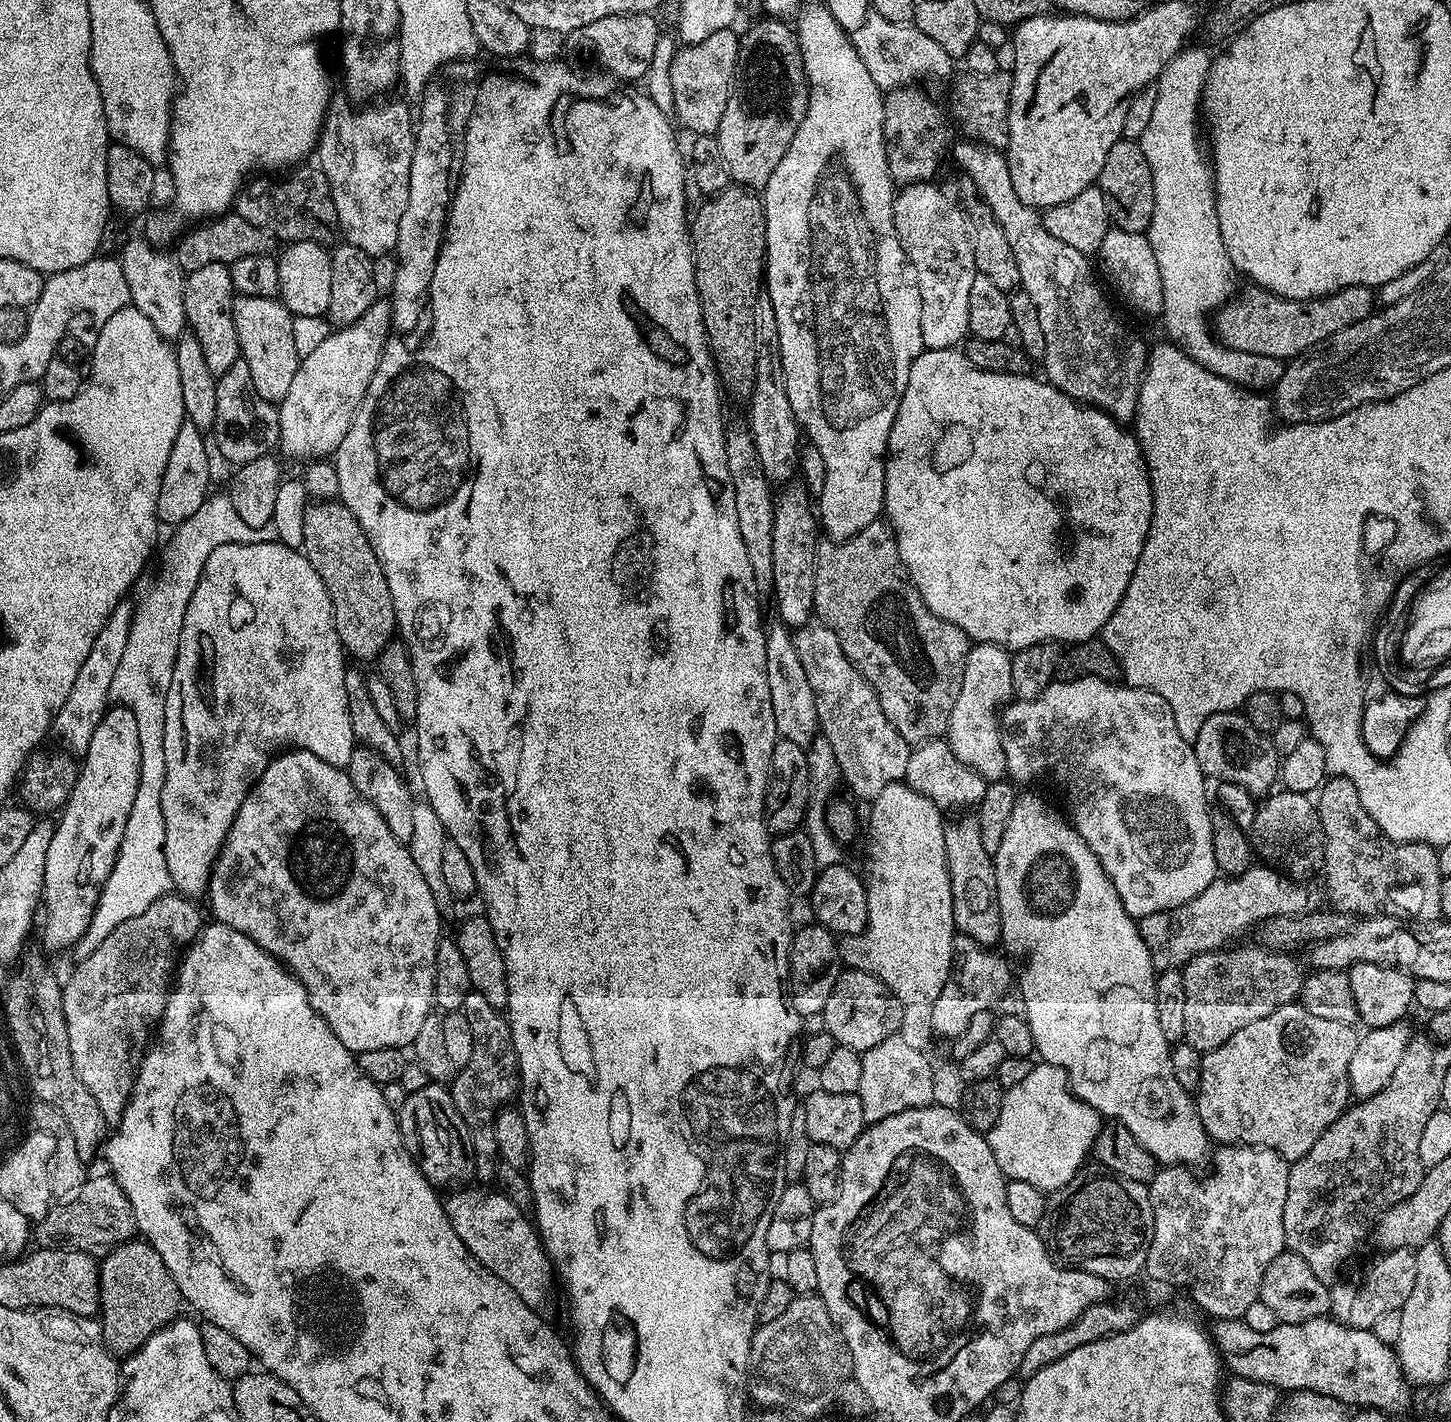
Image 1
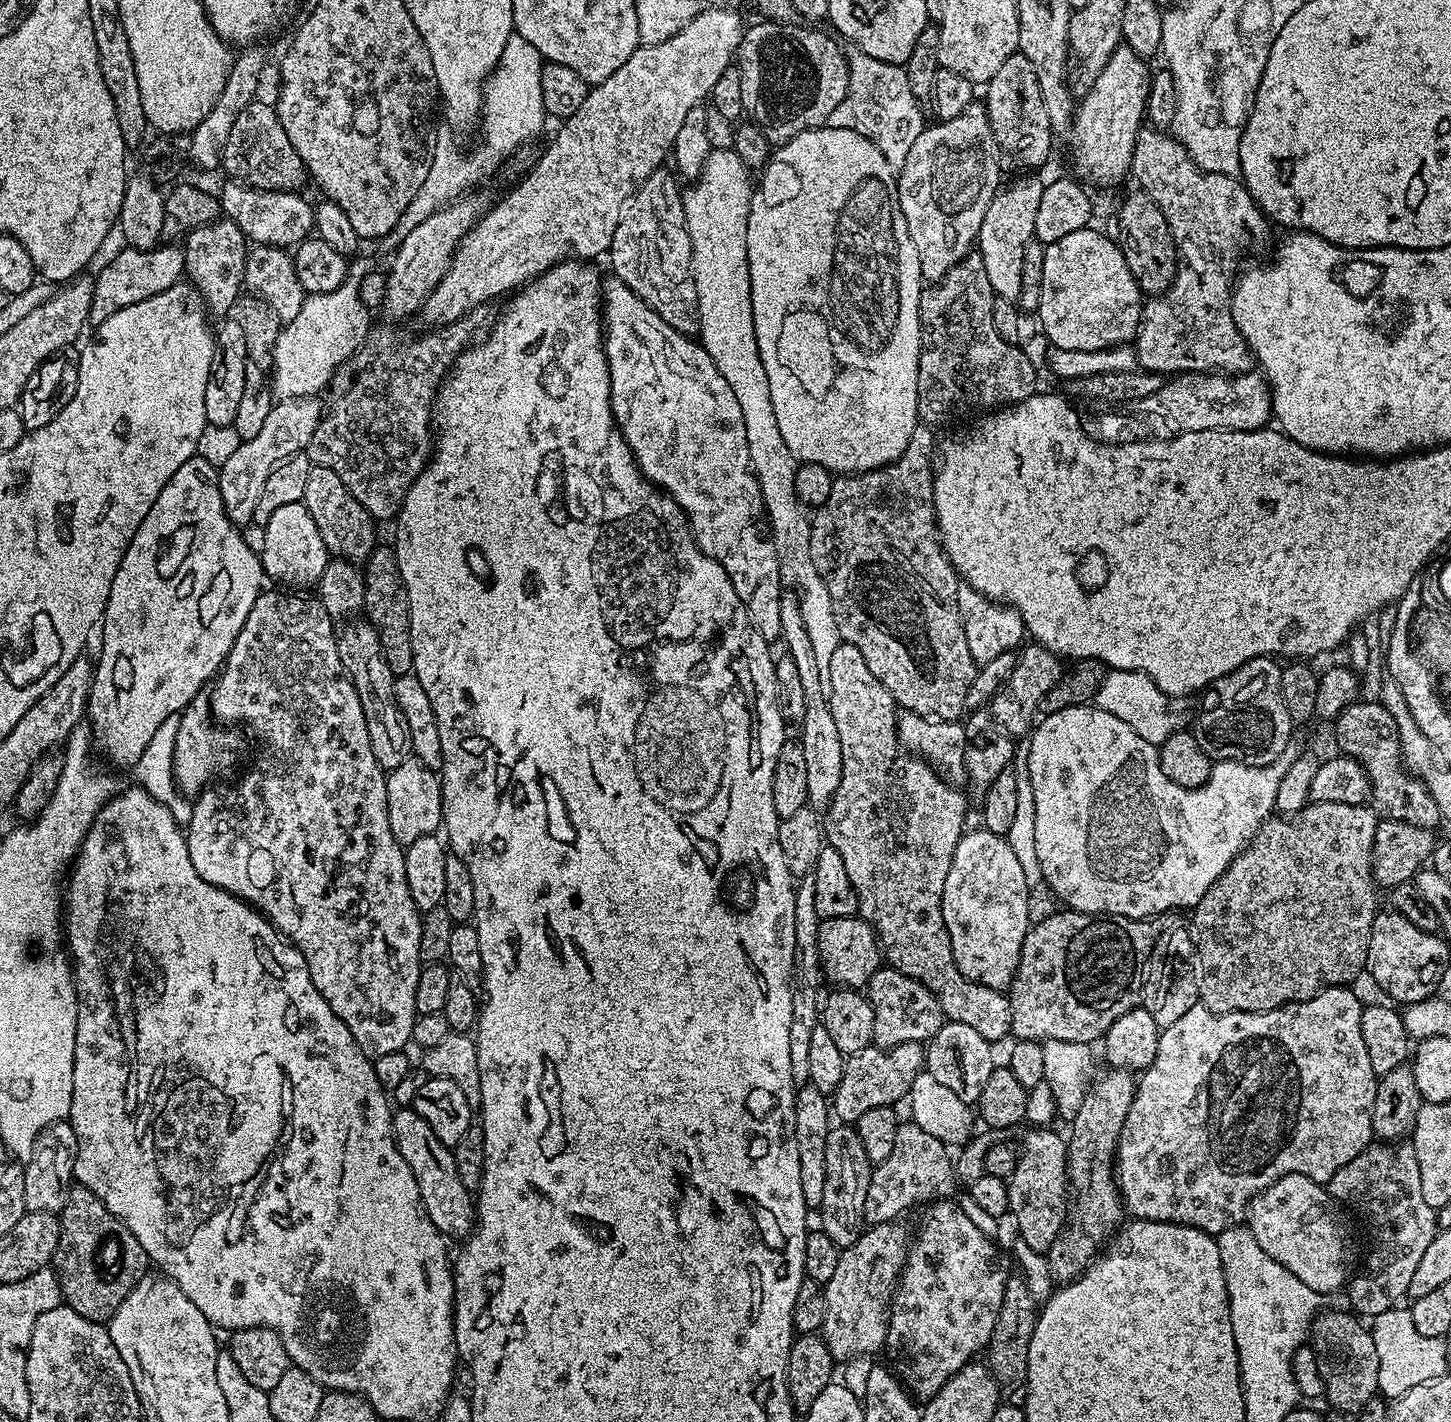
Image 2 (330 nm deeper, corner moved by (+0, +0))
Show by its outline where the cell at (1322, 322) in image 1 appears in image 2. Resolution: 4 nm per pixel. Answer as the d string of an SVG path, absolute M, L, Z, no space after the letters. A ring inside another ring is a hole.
M1151 126L1141 127L1134 142L1130 176L1140 183L1137 184L1139 191L1154 198L1158 210L1162 210L1162 218L1166 218L1166 226L1170 226L1170 234L1176 243L1178 263L1176 281L1170 289L1171 295L1198 302L1201 306L1231 305L1234 281L1238 276L1236 252L1246 251L1252 243L1262 243L1267 238L1270 227L1268 217L1261 212L1243 179L1217 172L1203 172L1190 158L1186 146L1179 144L1175 136Z

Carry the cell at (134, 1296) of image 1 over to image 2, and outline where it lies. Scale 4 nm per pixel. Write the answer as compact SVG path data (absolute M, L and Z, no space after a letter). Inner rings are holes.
M72 1186L68 1189L64 1205L58 1213L58 1219L60 1237L54 1257L54 1271L60 1283L63 1303L73 1308L78 1314L82 1314L82 1318L107 1322L112 1319L118 1306L122 1306L122 1302L132 1288L149 1271L150 1261L146 1250L138 1246L138 1238L130 1234L126 1225L90 1189L83 1186Z

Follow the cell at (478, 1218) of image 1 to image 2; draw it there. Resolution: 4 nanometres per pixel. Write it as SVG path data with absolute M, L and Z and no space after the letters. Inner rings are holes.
M400 1106L393 1111L392 1136L402 1158L406 1158L406 1166L414 1170L420 1201L430 1222L434 1222L436 1229L445 1237L467 1237L474 1227L476 1206L473 1193L468 1191L459 1177L453 1149L436 1137L434 1130L430 1130L428 1123L411 1106Z

